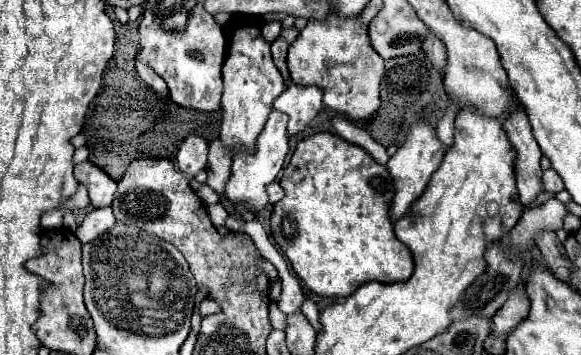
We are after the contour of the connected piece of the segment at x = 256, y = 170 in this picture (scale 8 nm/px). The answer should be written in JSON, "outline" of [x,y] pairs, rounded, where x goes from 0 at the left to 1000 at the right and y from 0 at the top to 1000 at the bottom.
{"outline":[[[468,310],[454,366],[448,372],[444,383],[444,400],[441,400],[441,428],[410,428],[410,439],[399,451],[399,501],[392,507],[389,518],[389,558],[399,569],[399,575],[410,575],[410,569],[427,569],[430,586],[441,597],[441,592],[451,592],[458,575],[461,575],[461,552],[458,552],[458,524],[465,513],[475,507],[478,485],[485,479],[489,468],[489,451],[492,451],[492,434],[496,434],[496,372],[492,372],[492,338],[496,327],[489,315],[478,315],[478,310]]]}

